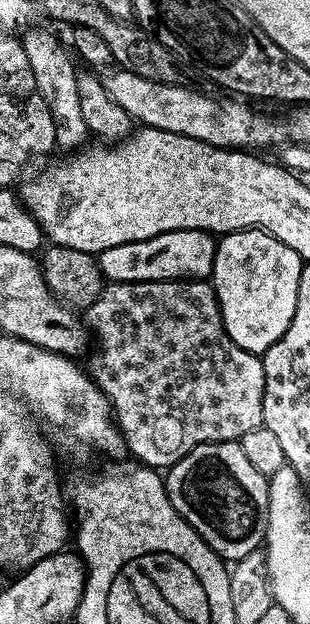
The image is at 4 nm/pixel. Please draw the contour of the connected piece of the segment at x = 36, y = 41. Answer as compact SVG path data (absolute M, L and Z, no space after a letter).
M32 30L23 32L22 42L26 49L26 57L30 60L30 69L34 73L34 85L54 117L56 147L60 149L65 147L63 150L68 153L75 152L83 148L90 139L90 132L86 121L82 121L82 108L78 102L77 64L67 50L64 52L60 48L59 41L50 32Z

